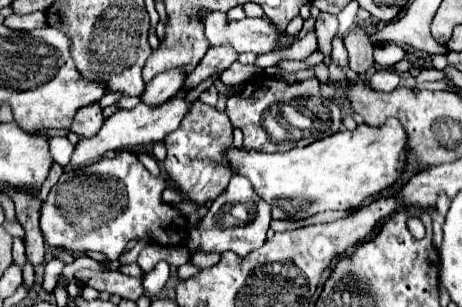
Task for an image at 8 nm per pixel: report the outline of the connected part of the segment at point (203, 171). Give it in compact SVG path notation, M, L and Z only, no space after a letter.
M197 100L181 126L163 138L163 144L167 148L165 172L187 200L207 204L225 190L231 178L231 164L225 152L233 146L233 124L225 112Z

